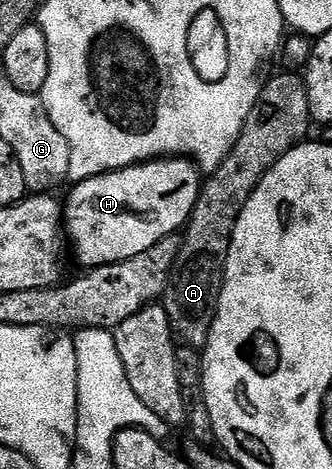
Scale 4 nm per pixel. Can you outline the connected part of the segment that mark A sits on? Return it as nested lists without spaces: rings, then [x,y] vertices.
[[[279,73],[262,82],[259,98],[249,115],[245,119],[245,127],[237,139],[237,143],[229,151],[225,163],[217,167],[214,173],[210,174],[202,182],[199,190],[199,198],[193,207],[191,217],[188,219],[185,228],[181,233],[179,242],[179,254],[171,268],[169,283],[165,287],[161,304],[163,310],[169,315],[171,332],[175,334],[180,342],[191,347],[206,346],[209,339],[209,331],[213,327],[215,312],[219,306],[219,296],[223,286],[223,276],[227,266],[229,247],[233,239],[233,231],[249,195],[261,183],[264,175],[295,146],[304,144],[307,132],[313,126],[311,108],[309,107],[309,95],[307,94],[307,82],[302,76],[295,73]]]

